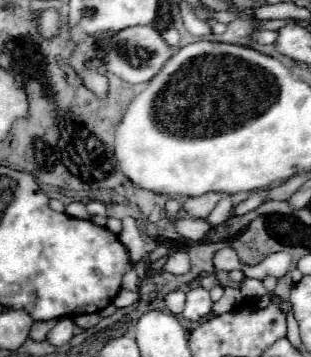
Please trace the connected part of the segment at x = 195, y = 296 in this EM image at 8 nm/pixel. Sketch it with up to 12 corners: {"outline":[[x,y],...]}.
{"outline":[[203,287],[187,291],[181,315],[187,321],[201,321],[209,315],[213,301]]}

